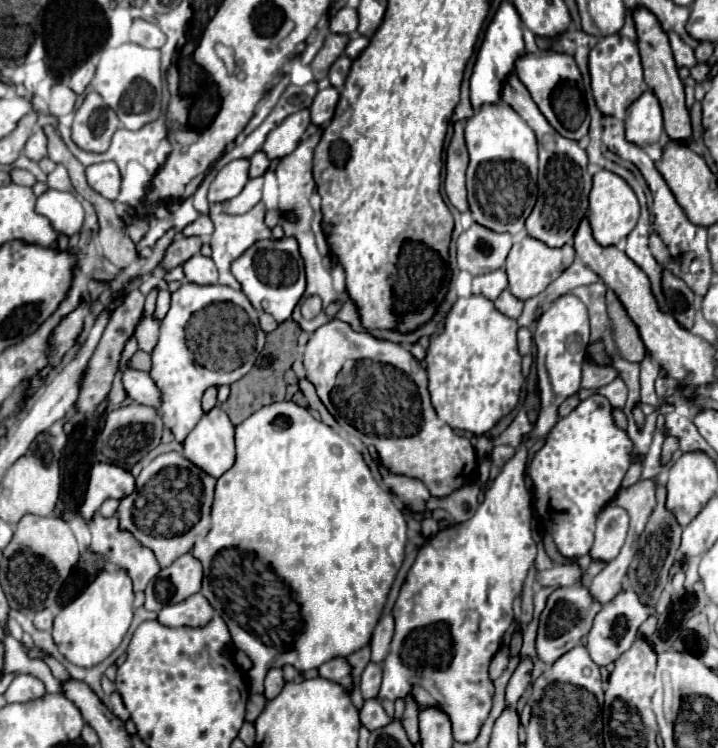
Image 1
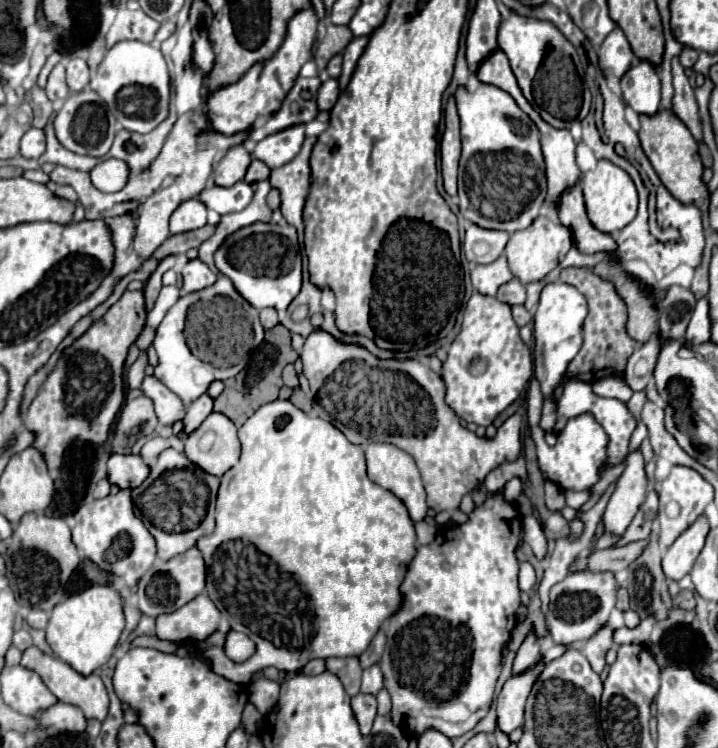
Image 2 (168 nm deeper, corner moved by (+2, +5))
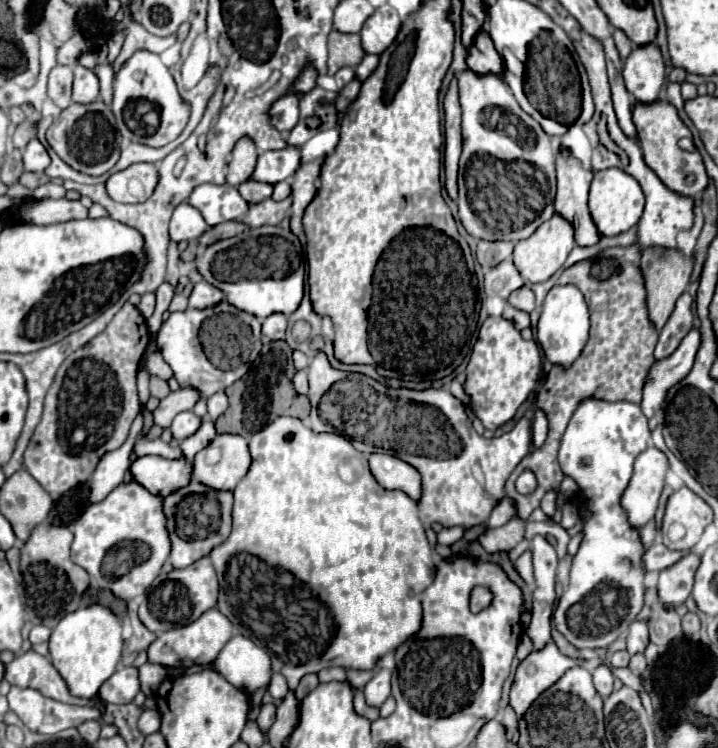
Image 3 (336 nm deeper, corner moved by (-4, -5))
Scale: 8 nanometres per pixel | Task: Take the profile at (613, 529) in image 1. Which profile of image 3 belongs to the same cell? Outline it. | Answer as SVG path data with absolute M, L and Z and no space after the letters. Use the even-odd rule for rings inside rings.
M650 446L638 454L634 464L634 476L622 496L622 508L626 510L632 526L642 528L648 520L654 518L666 472L668 458L658 448Z

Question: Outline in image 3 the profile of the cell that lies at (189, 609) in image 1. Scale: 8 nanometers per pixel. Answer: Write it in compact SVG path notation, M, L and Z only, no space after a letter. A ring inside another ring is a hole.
M212 608L204 612L196 622L160 634L146 650L148 662L162 664L166 668L190 668L190 666L206 668L230 638L232 638L232 622L218 608Z

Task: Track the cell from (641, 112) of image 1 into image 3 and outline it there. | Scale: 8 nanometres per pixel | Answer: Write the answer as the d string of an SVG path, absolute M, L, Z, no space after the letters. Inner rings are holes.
M654 42L636 46L624 62L624 82L634 100L642 104L656 102L664 80L666 72L660 48Z

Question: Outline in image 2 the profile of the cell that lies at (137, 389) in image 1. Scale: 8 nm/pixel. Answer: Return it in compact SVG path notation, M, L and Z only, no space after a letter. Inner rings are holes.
M144 376L140 390L144 396L148 396L154 402L154 410L160 424L172 426L176 420L186 416L182 400L174 392L170 392L164 384L160 384L156 376Z

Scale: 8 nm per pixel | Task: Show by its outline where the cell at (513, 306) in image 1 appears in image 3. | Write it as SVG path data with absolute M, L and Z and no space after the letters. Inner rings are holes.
M522 286L518 290L514 290L514 294L510 294L508 302L524 312L532 312L534 310L534 292L528 286Z

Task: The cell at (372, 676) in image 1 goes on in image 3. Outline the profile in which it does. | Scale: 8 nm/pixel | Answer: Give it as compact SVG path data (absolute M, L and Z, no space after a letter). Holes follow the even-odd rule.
M384 656L379 662L379 669L374 678L364 686L366 704L380 708L384 700L391 695L391 677L396 670L396 661L393 657Z

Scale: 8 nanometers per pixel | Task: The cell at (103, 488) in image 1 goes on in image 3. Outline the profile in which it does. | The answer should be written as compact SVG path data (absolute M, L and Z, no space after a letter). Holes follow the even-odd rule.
M142 456L132 462L130 472L132 478L148 492L160 494L164 498L166 494L172 494L190 482L192 466L184 458L168 460L162 456Z

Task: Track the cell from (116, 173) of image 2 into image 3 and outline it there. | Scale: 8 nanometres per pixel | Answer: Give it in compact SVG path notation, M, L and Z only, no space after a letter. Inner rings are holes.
M138 162L112 174L106 182L108 194L116 202L138 204L152 196L154 186L158 184L158 170L154 164Z

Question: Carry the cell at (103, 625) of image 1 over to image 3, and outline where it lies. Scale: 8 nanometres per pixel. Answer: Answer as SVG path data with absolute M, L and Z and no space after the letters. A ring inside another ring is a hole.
M94 604L66 614L50 636L50 658L70 694L78 698L92 698L100 686L114 674L122 654L122 624L108 608Z

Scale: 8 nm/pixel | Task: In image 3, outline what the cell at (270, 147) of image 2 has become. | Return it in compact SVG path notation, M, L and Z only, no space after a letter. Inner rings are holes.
M288 146L284 150L270 150L258 156L256 170L252 178L256 182L276 184L292 176L300 166L300 150L296 146Z

